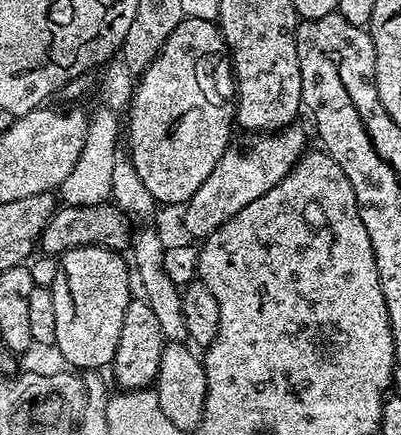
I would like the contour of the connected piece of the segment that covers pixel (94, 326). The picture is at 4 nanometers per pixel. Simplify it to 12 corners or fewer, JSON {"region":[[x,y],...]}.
{"region":[[59,255],[54,346],[111,365],[132,299],[125,255]]}

